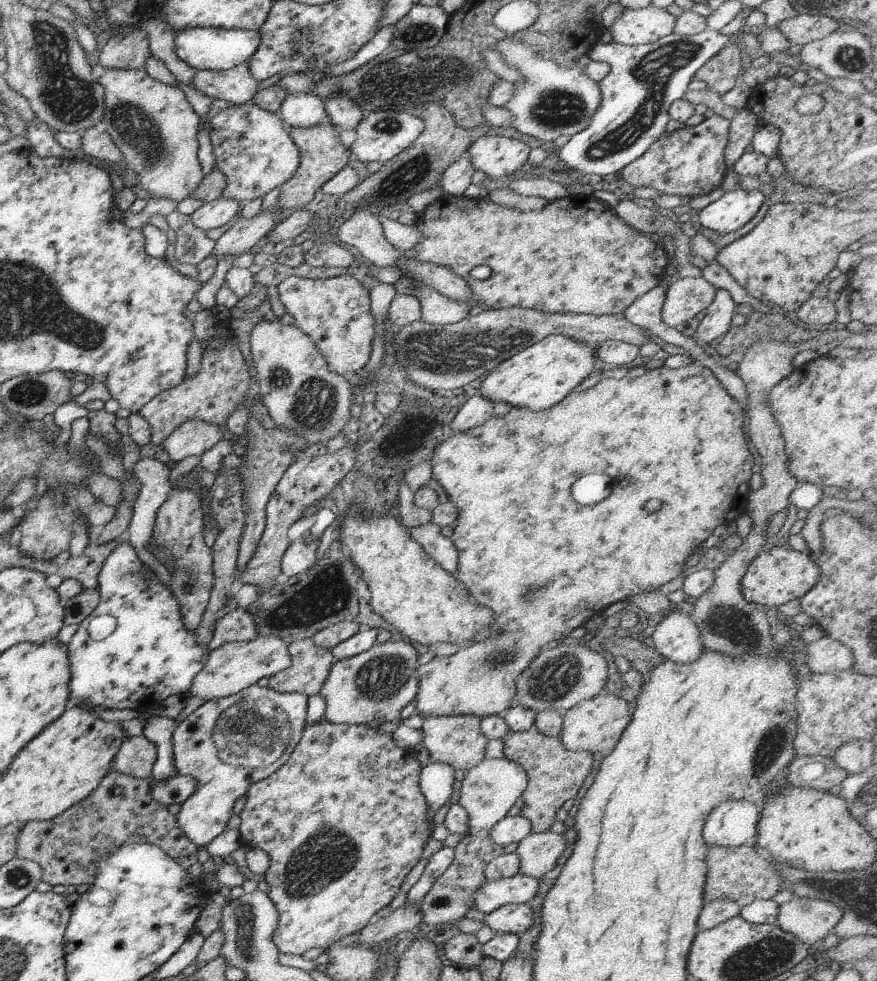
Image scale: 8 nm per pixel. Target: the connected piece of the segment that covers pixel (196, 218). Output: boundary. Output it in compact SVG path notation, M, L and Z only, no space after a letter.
M220 197L201 205L189 214L189 218L193 226L201 231L213 230L231 221L240 212L240 209L239 202L235 202L231 198Z

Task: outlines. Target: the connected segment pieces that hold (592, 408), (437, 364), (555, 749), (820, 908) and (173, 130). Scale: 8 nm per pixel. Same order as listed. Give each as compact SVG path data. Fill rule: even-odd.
M691 360L690 364L683 368L655 368L655 370L648 370L641 374L639 378L625 378L625 376L620 380L603 378L587 390L572 391L559 403L545 408L545 410L534 412L529 408L511 406L511 410L502 417L492 415L481 426L469 428L467 432L453 434L451 438L445 438L441 444L437 444L434 452L431 452L429 460L431 477L439 482L457 508L457 519L453 524L453 534L450 537L453 548L457 552L457 570L454 575L465 586L470 598L479 606L492 610L496 619L489 624L487 630L490 634L483 640L479 640L465 650L459 650L447 658L434 657L427 664L418 666L416 669L418 690L415 696L417 712L422 717L474 715L481 718L502 715L513 705L515 678L539 654L541 646L545 646L549 642L564 642L568 640L569 633L573 629L594 618L611 604L639 594L649 593L669 580L679 577L685 570L684 565L687 558L698 550L700 544L712 534L713 529L717 526L729 525L732 520L736 520L737 514L745 509L745 504L748 502L747 498L750 494L748 481L751 468L753 468L753 456L749 454L747 442L743 438L743 420L746 420L746 417L744 417L741 404L727 394L709 368ZM621 464L625 468L623 472L619 470ZM593 474L597 474L597 476L605 474L605 476L613 478L611 494L605 500L597 502L599 506L597 504L579 506L577 502L571 500L571 486L581 476L593 476ZM619 476L633 476L631 486L619 488L619 484L615 484L615 478L619 478ZM647 500L659 500L659 508L653 514L643 510L643 504Z
M484 307L481 312L471 314L454 324L427 324L417 320L394 331L389 338L391 364L399 370L402 382L417 384L433 391L460 390L483 374L493 370L507 358L531 347L545 336L561 334L575 342L589 346L607 340L621 341L641 346L651 336L649 330L627 322L623 313L593 317L583 314L545 314L523 308L493 309Z
M533 728L525 732L512 732L509 729L501 740L503 757L521 764L526 775L526 786L520 797L524 805L519 815L529 820L531 833L547 832L555 821L556 810L579 792L591 772L594 765L592 753L565 750L558 737L545 737Z
M791 898L778 905L774 924L814 949L841 920L841 910L819 898Z
M106 68L97 80L103 86L104 108L99 126L123 154L123 161L135 172L141 188L150 198L169 198L175 203L189 197L199 186L204 174L201 173L197 160L197 126L200 118L197 118L191 104L185 100L183 92L153 80L145 71L129 68Z

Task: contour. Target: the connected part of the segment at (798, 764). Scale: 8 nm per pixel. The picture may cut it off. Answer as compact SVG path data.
M796 757L788 768L787 782L797 788L813 788L821 792L839 785L846 773L830 758Z

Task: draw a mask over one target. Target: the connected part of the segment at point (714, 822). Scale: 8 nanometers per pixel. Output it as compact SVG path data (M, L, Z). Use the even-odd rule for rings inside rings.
M750 801L723 802L709 814L703 826L703 838L715 846L754 847L759 816L757 806Z

